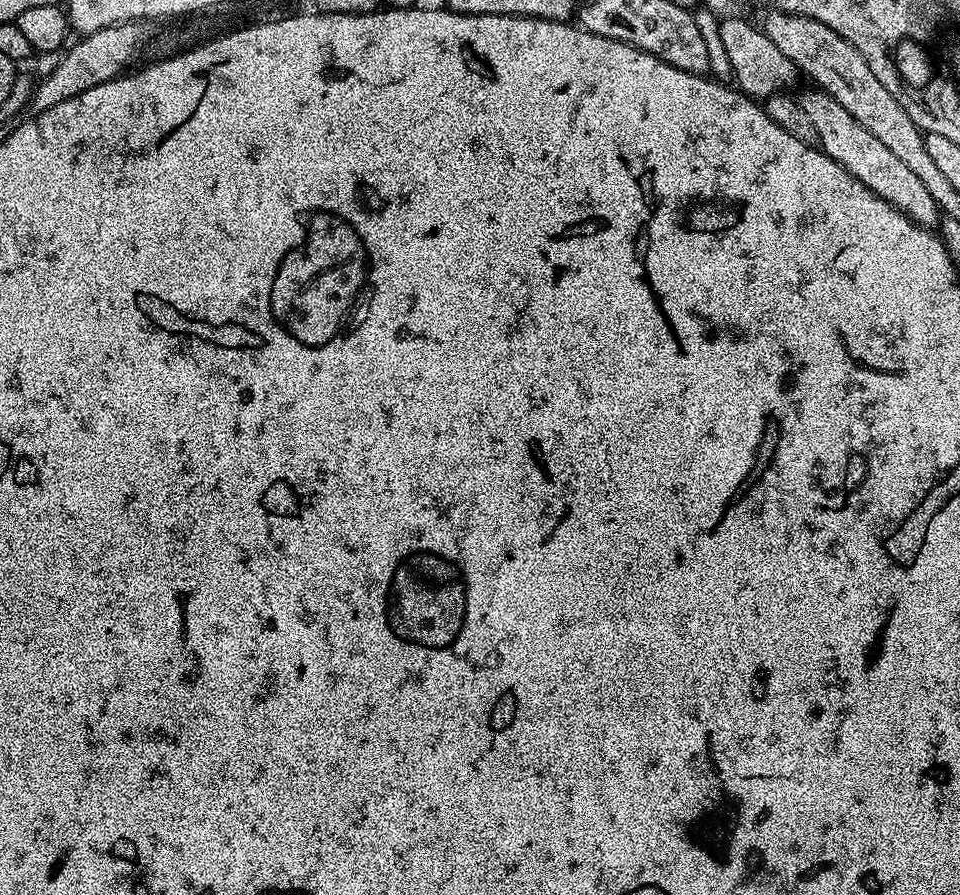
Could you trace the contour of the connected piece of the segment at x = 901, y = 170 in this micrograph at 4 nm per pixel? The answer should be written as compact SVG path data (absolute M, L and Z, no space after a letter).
M817 88L809 89L798 102L819 140L817 143L820 151L834 158L834 162L854 174L854 178L858 178L862 186L874 190L878 198L890 202L890 206L906 214L915 224L935 229L936 223L942 219L942 213L934 198L930 198L930 190L926 190L923 182L879 138L874 137L852 114L847 113L832 95Z

